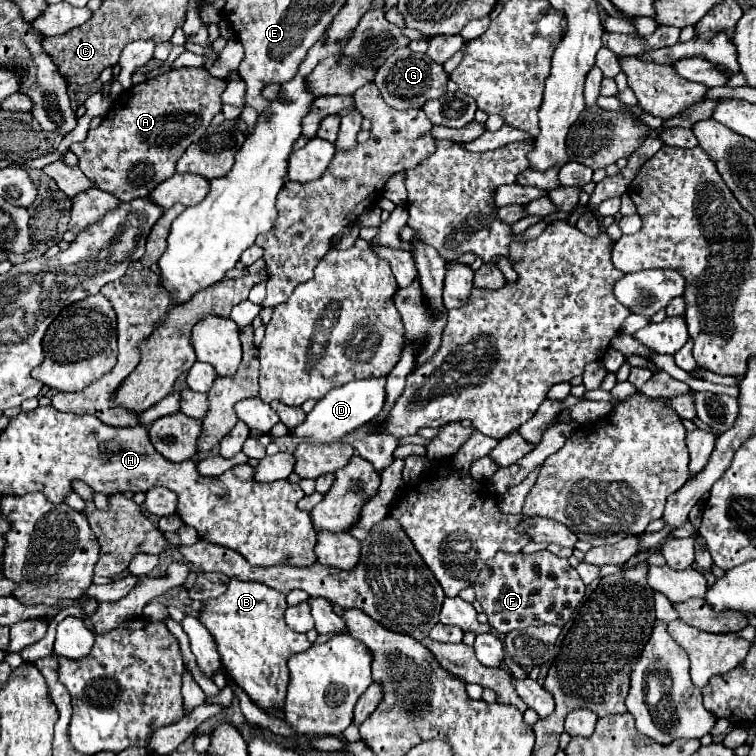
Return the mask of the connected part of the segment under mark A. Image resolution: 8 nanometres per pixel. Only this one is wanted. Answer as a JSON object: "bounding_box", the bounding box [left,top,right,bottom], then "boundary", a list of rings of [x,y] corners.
{"bounding_box":[70,68,226,202],"boundary":[[[180,68],[170,70],[154,80],[142,84],[142,88],[130,88],[126,94],[120,94],[112,102],[112,110],[104,116],[98,128],[88,130],[84,142],[72,144],[70,150],[78,156],[78,166],[100,190],[114,194],[122,202],[148,196],[160,182],[170,178],[176,172],[178,158],[186,152],[192,142],[204,134],[212,118],[222,112],[222,90],[226,88],[224,80],[218,80],[208,74],[206,68]]]}

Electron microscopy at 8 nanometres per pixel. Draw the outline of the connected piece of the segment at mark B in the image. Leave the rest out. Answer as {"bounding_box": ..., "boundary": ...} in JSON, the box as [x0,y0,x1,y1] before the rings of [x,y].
{"bounding_box":[200,578,310,712],"boundary":[[[232,578],[228,590],[214,600],[208,600],[200,622],[210,630],[218,644],[222,666],[232,680],[250,696],[250,700],[268,712],[270,708],[284,710],[290,670],[286,666],[292,654],[310,648],[306,634],[298,634],[284,622],[286,596],[260,582],[242,582]]]}

